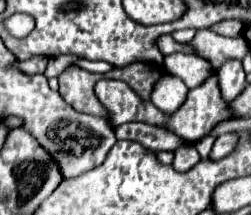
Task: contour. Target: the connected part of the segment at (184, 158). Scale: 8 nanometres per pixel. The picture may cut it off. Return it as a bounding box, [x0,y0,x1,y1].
[172,142,200,172]

